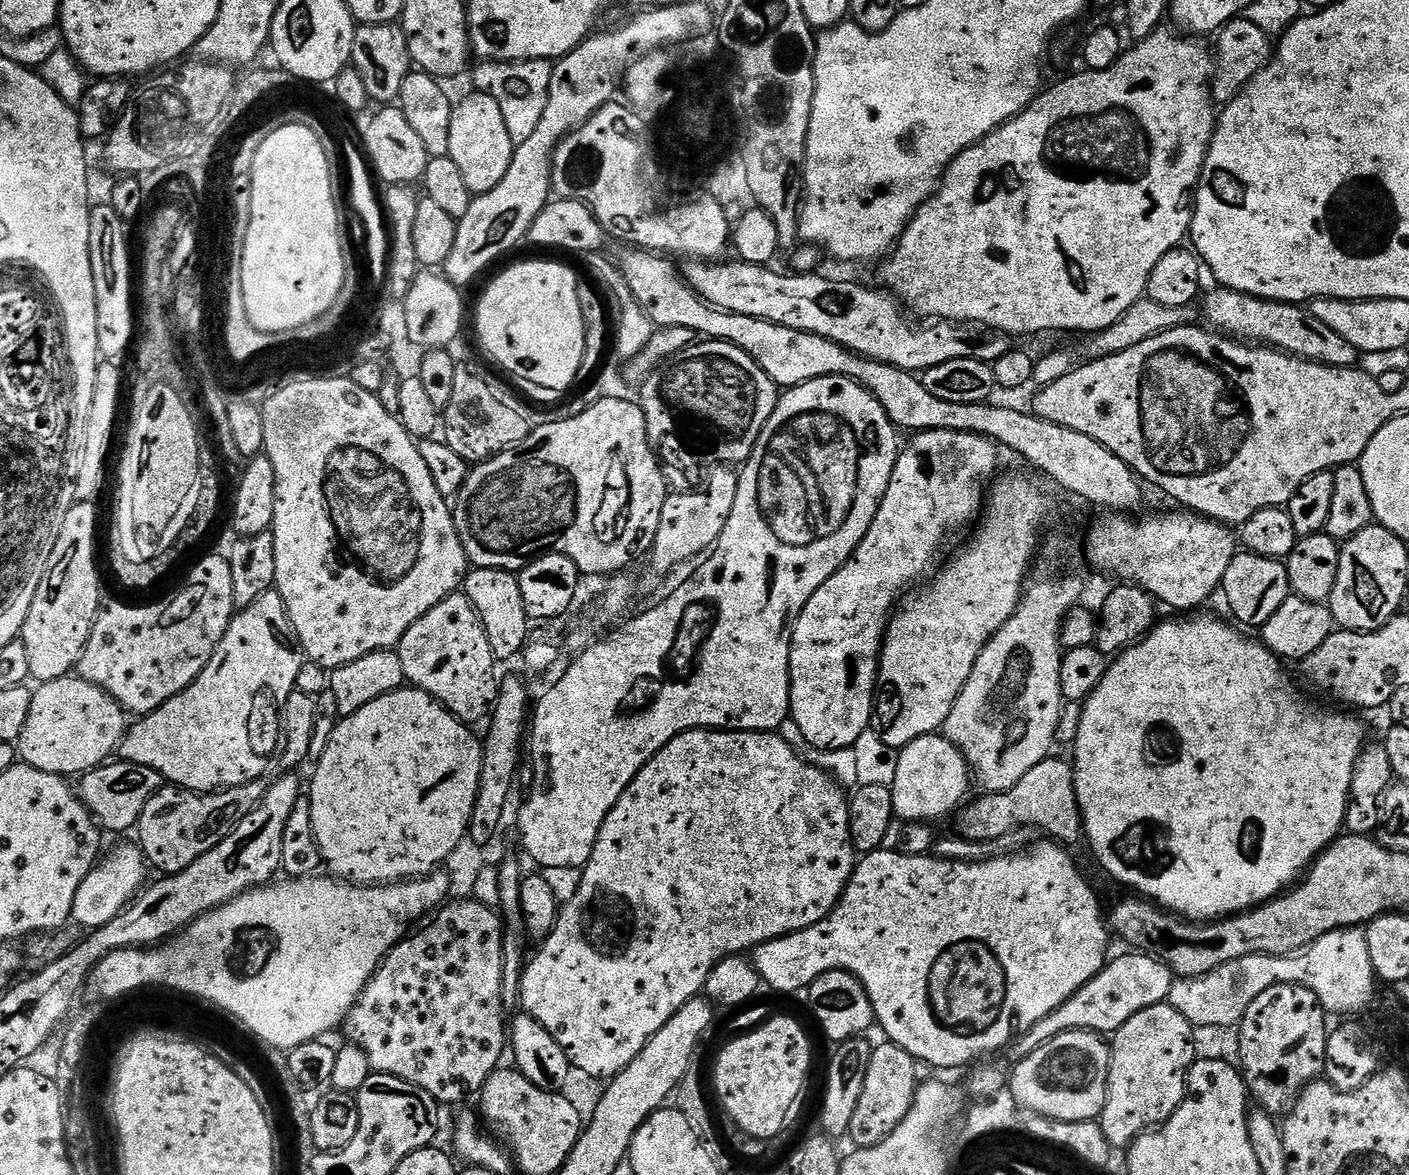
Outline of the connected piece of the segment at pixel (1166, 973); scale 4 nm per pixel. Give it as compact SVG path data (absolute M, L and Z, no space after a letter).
M1139 950L1129 951L1129 956L1120 956L1109 959L1104 968L1086 986L1082 986L1058 1010L1046 1014L1030 1030L1016 1037L1006 1049L1006 1055L1012 1059L1012 1062L1024 1060L1038 1046L1050 1042L1063 1032L1099 1032L1101 1034L1111 1034L1121 1028L1134 1014L1146 1010L1150 1006L1158 1006L1167 1001L1170 994L1170 986L1173 982L1172 971L1168 969L1167 964L1156 959L1151 954L1145 954Z

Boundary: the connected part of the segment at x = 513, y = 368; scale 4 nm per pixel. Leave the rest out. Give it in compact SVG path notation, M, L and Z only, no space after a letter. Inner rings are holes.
M528 260L525 264L516 264L513 268L508 268L484 293L480 296L480 305L476 308L476 332L480 335L480 344L509 372L512 376L517 376L520 380L525 380L528 384L533 384L536 388L545 388L548 392L564 392L572 383L576 376L581 375L582 354L586 350L586 330L584 329L584 319L582 318L582 306L578 298L578 276L574 274L564 264L559 264L556 260Z

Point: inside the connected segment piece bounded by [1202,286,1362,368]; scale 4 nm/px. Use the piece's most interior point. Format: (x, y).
(1291, 328)

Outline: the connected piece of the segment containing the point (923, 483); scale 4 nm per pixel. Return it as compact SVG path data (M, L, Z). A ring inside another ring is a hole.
M930 430L929 432L915 433L911 439L912 441L905 448L903 445L902 451L897 455L894 474L890 474L890 486L886 486L886 494L880 500L878 510L874 514L874 522L870 522L870 530L866 530L866 538L862 538L860 545L852 552L852 557L826 583L818 586L818 590L814 590L810 602L806 602L806 606L800 611L798 618L791 625L790 706L792 710L790 717L802 730L806 741L812 743L814 747L823 749L851 748L854 742L858 742L858 738L863 732L869 731L874 720L874 701L880 675L880 649L884 647L884 633L888 630L888 621L901 597L913 586L919 585L937 567L936 559L940 556L940 548L954 543L959 532L966 531L968 527L969 531L977 523L978 517L981 515L980 507L983 504L985 507L986 504L984 484L989 483L988 485L991 485L997 475L997 473L995 474L996 463L999 462L999 454L1001 455L1001 453L998 451L996 441L988 439L987 436L979 436L973 432L959 432L958 430Z

